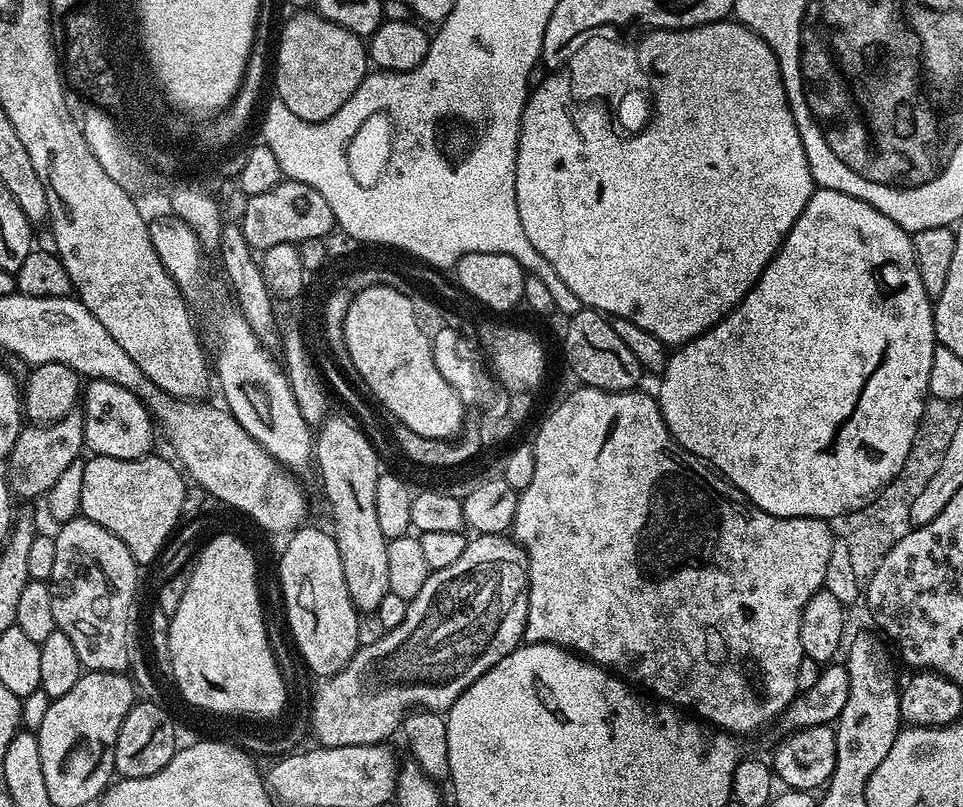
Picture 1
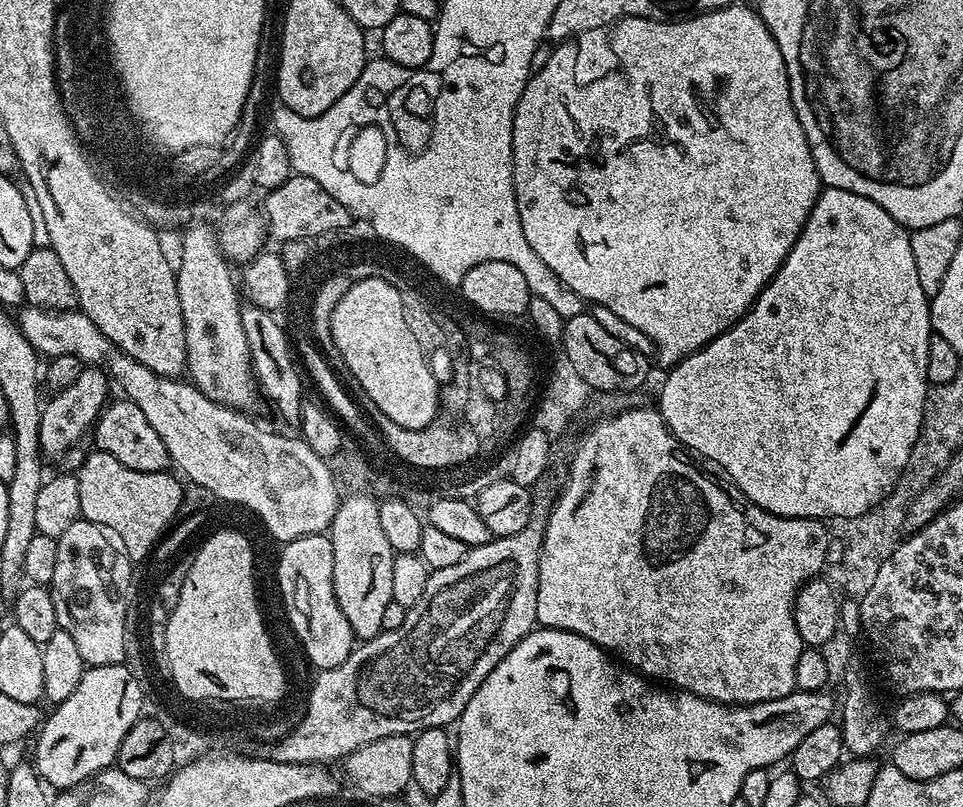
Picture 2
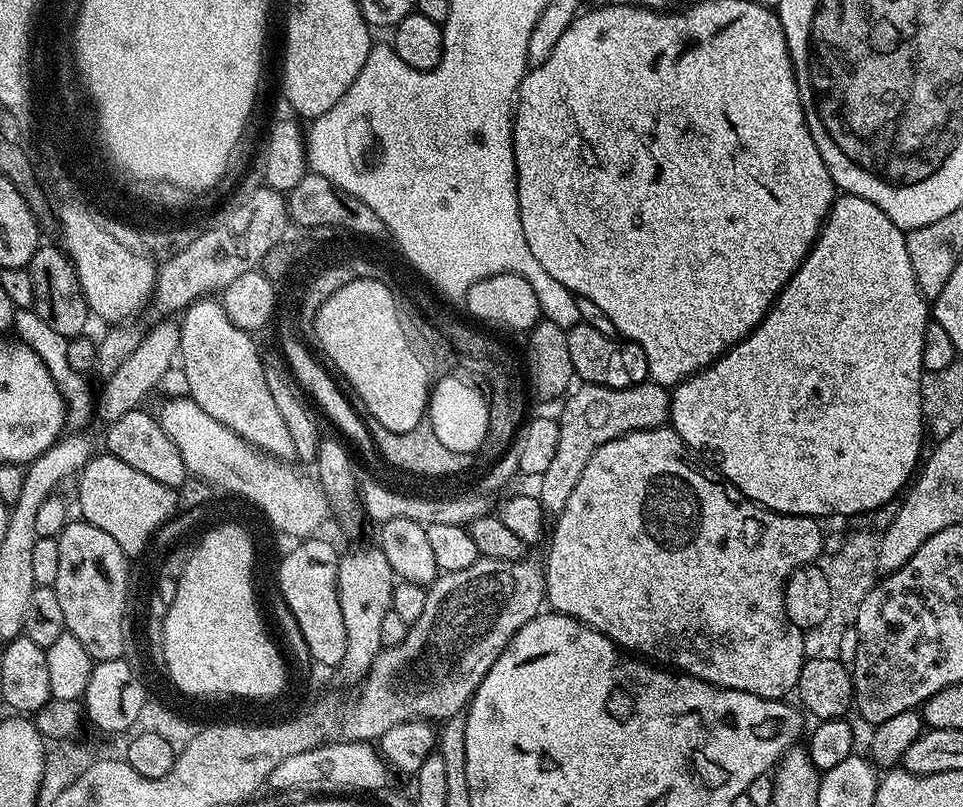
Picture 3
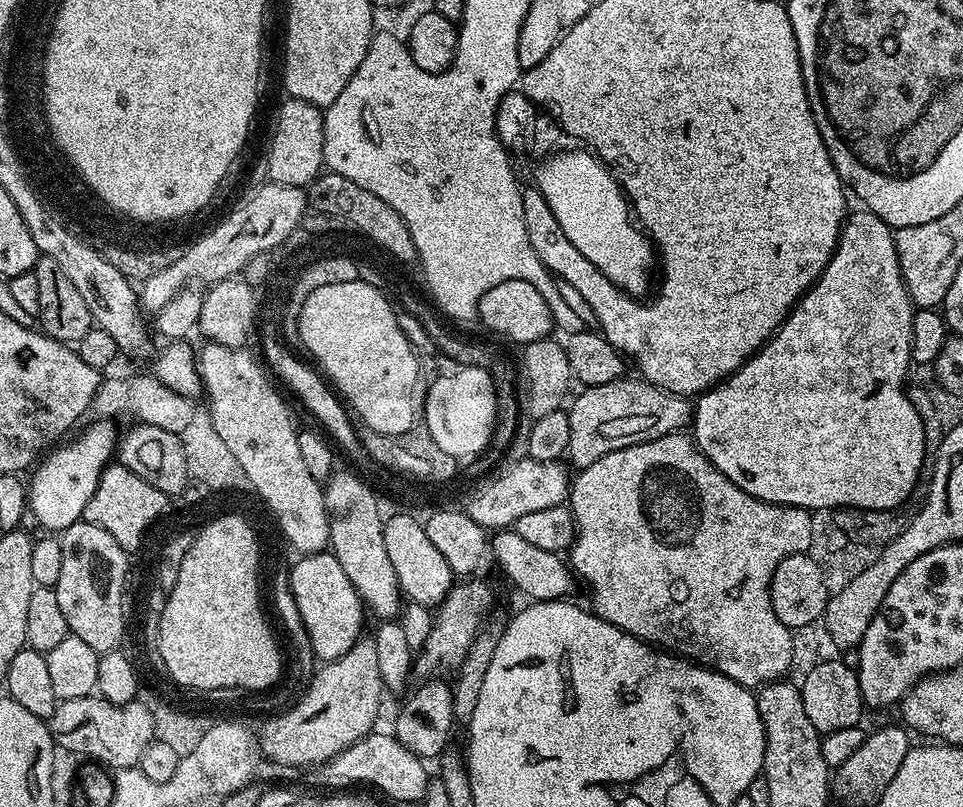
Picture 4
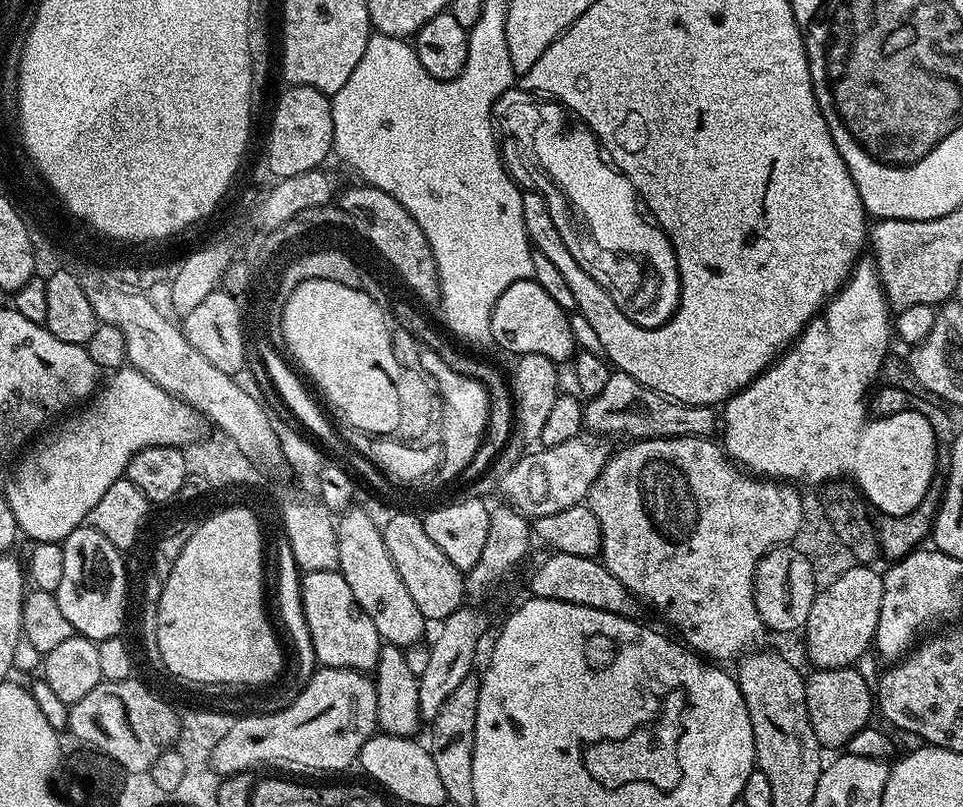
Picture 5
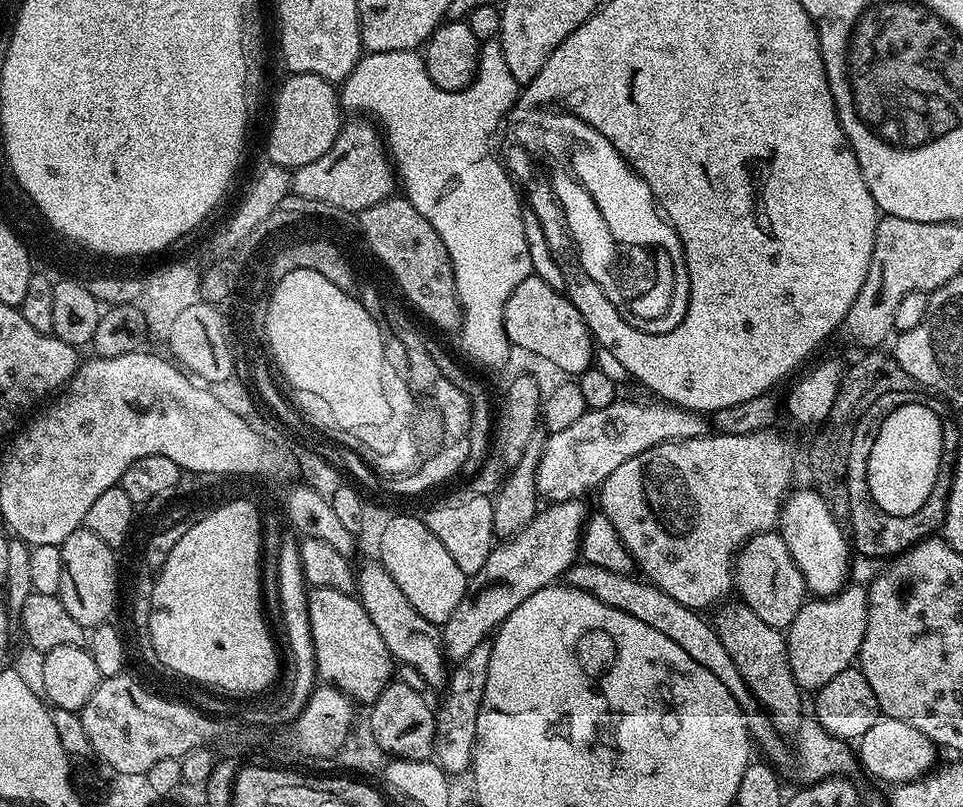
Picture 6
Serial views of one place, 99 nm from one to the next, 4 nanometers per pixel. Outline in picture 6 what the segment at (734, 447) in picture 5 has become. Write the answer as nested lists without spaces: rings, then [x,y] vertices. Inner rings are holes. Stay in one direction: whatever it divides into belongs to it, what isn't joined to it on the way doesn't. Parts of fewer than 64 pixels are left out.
[[[901,403],[886,417],[869,458],[869,488],[874,502],[892,515],[908,515],[918,510],[933,489],[942,462],[944,424],[932,408],[924,404]]]

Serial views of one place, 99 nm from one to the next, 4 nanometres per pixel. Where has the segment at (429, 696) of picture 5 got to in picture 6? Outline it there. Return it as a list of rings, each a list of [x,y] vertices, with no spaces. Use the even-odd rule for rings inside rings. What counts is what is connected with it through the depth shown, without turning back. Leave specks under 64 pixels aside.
[[[583,499],[549,503],[549,508],[545,512],[544,509],[537,511],[521,532],[493,547],[490,558],[486,558],[486,566],[471,577],[468,593],[442,626],[444,654],[449,661],[466,658],[466,654],[489,639],[505,618],[530,598],[530,594],[538,594],[538,590],[557,583],[577,563],[580,534],[586,519],[584,503]]]

